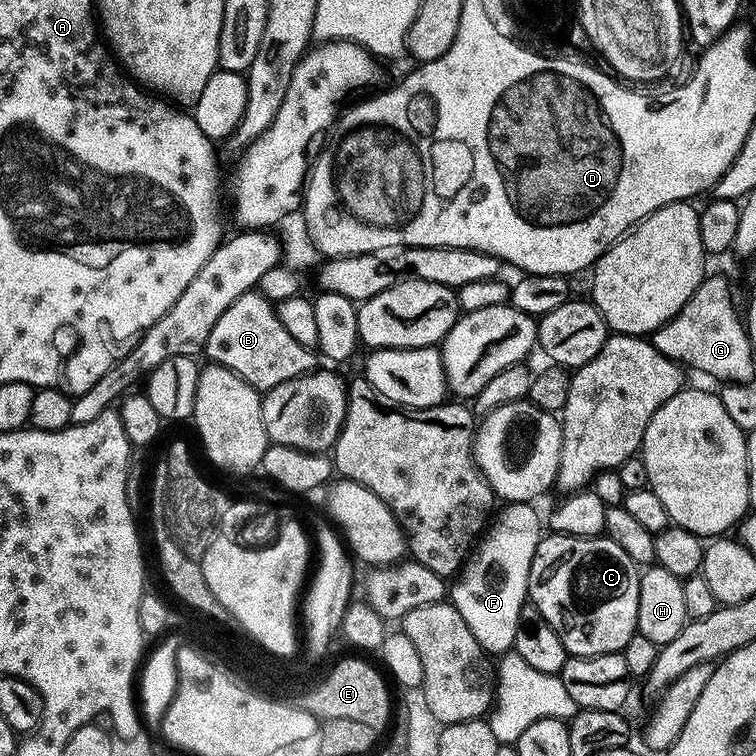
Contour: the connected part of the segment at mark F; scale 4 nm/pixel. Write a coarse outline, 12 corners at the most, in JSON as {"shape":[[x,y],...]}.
{"shape":[[501,507],[450,588],[478,646],[515,649],[542,539]]}

